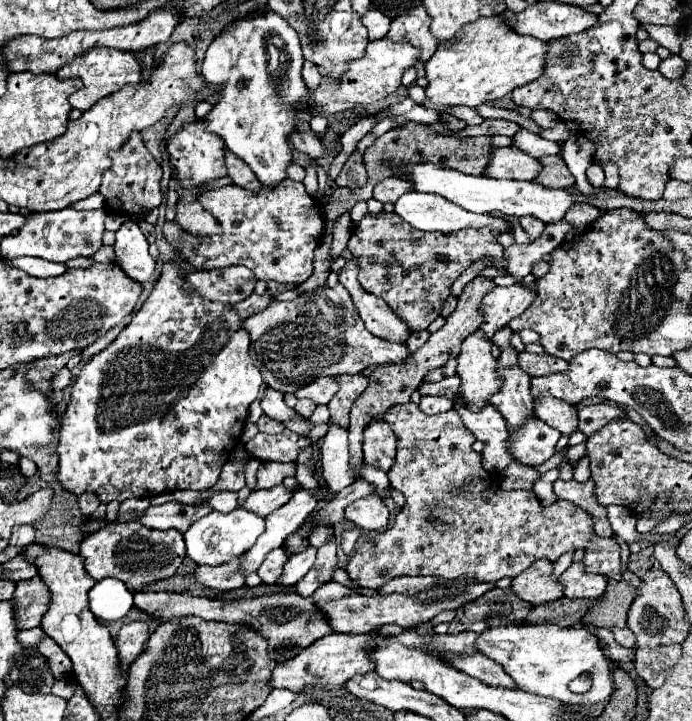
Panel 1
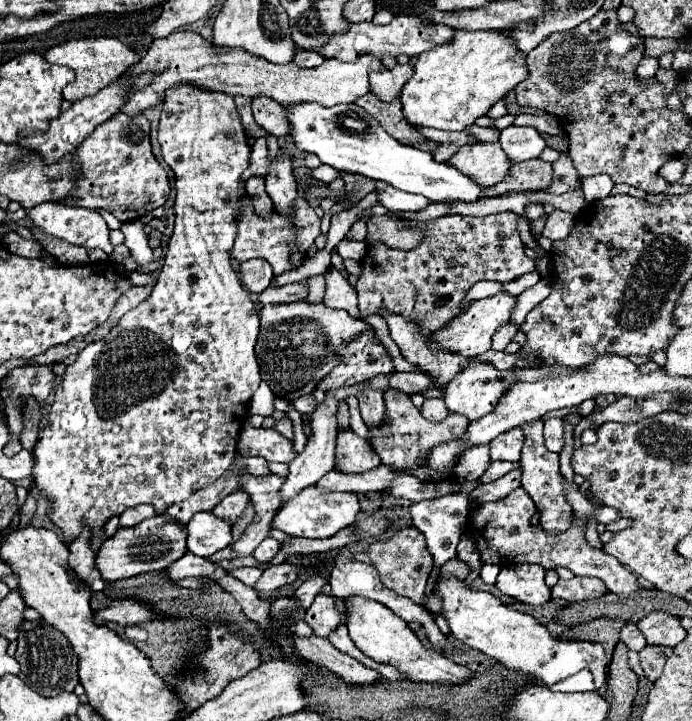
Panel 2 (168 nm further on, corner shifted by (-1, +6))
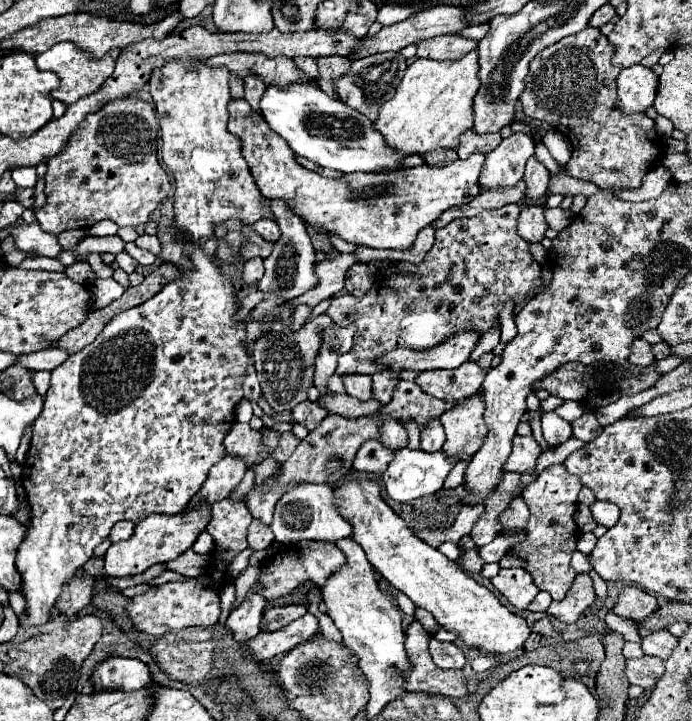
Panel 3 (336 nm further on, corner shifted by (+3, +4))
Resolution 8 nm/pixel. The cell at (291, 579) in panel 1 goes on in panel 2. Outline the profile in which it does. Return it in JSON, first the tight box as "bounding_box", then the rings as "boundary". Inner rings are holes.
{"bounding_box":[255,563,301,591],"boundary":[[[279,563],[271,565],[263,571],[261,579],[255,585],[255,591],[275,591],[283,585],[291,585],[297,579],[297,571],[301,565],[297,563]]]}

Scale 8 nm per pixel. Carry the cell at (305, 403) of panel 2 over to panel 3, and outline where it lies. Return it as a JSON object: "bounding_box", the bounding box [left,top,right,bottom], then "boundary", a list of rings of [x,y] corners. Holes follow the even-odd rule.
{"bounding_box":[291,401,329,431],"boundary":[[[303,401],[303,403],[299,403],[299,405],[291,411],[291,415],[293,415],[295,423],[301,423],[301,425],[305,425],[309,431],[313,431],[313,429],[329,415],[329,411],[323,409],[323,407],[319,407],[319,405],[315,405],[315,403],[311,403],[311,401]]]}

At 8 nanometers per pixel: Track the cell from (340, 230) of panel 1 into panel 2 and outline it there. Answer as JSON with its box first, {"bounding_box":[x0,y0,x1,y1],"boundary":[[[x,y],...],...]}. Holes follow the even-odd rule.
{"bounding_box":[307,275,325,303],"boundary":[[[317,275],[317,277],[307,279],[307,291],[309,291],[307,299],[311,303],[319,303],[323,299],[323,295],[325,295],[325,277]]]}

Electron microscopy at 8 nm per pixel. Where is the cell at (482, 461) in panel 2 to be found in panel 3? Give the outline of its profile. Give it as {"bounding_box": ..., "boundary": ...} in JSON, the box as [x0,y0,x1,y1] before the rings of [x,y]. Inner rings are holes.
{"bounding_box":[443,461,467,489],"boundary":[[[467,461],[455,465],[455,467],[451,469],[451,473],[447,475],[447,479],[445,479],[445,483],[443,483],[443,489],[455,489],[455,487],[459,487],[459,485],[463,483],[463,471],[465,471],[465,467],[467,467]]]}

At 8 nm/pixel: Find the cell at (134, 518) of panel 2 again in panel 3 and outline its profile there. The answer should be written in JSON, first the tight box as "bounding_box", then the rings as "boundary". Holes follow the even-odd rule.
{"bounding_box":[109,521,135,543],"boundary":[[[119,521],[119,523],[115,523],[111,533],[109,533],[111,543],[119,543],[123,539],[129,539],[133,535],[133,529],[135,529],[135,523],[131,523],[131,521]]]}

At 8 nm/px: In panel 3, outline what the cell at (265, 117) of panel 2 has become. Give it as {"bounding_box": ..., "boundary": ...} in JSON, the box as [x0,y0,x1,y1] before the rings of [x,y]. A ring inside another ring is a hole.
{"bounding_box":[245,73,267,111],"boundary":[[[249,73],[245,77],[245,101],[253,107],[253,111],[259,111],[259,95],[267,89],[263,77],[257,73]]]}

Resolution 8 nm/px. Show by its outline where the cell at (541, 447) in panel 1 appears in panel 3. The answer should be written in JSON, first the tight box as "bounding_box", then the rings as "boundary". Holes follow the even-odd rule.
{"bounding_box":[541,413,571,445],"boundary":[[[543,413],[541,419],[541,427],[543,427],[543,437],[549,445],[561,445],[567,439],[571,439],[571,425],[569,421],[561,419],[557,413]]]}

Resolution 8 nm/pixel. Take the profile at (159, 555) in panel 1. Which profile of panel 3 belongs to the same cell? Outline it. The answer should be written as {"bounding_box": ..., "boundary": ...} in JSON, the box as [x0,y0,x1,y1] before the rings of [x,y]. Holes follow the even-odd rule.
{"bounding_box":[105,505,211,577],"boundary":[[[209,505],[197,507],[193,511],[183,511],[177,515],[157,515],[157,513],[149,515],[147,519],[143,519],[141,523],[135,525],[135,533],[131,535],[131,539],[127,539],[123,543],[115,543],[107,549],[105,571],[113,577],[131,577],[131,575],[143,573],[151,565],[167,563],[167,561],[179,557],[181,553],[185,553],[195,543],[199,533],[205,531],[209,521],[211,521]]]}

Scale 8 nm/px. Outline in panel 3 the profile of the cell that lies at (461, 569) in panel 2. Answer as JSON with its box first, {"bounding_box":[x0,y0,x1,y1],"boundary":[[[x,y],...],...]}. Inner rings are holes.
{"bounding_box":[461,547,485,573],"boundary":[[[473,547],[473,549],[469,549],[469,551],[463,553],[463,557],[461,557],[461,565],[463,565],[463,569],[469,571],[469,573],[481,573],[485,561],[479,557],[479,549]]]}

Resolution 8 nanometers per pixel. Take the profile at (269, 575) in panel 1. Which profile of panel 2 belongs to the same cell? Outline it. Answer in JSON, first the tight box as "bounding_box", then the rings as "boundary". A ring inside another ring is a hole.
{"bounding_box":[253,537,279,563],"boundary":[[[267,537],[267,539],[265,539],[265,541],[255,549],[253,557],[255,557],[259,563],[269,563],[269,561],[275,557],[277,551],[279,551],[279,543],[277,543],[275,539]]]}

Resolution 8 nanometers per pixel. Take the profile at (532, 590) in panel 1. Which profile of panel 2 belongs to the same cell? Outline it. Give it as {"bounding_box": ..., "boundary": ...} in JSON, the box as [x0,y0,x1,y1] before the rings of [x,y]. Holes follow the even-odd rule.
{"bounding_box":[497,565,551,605],"boundary":[[[507,565],[497,577],[497,589],[527,605],[543,605],[551,599],[551,587],[545,583],[541,565]]]}

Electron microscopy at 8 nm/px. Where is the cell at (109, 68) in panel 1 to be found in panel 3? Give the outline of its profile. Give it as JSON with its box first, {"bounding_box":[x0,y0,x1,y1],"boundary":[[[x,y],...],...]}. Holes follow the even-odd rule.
{"bounding_box":[37,43,117,105],"boundary":[[[59,43],[59,45],[51,47],[49,51],[37,55],[37,67],[53,71],[61,79],[59,87],[51,91],[51,97],[65,103],[65,105],[71,105],[77,99],[99,91],[103,87],[103,83],[107,81],[107,77],[111,77],[115,61],[117,59],[113,59],[109,53],[105,57],[101,57],[101,59],[89,59],[89,55],[83,53],[79,47],[75,47],[73,43]]]}

